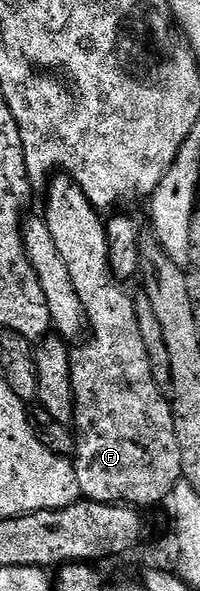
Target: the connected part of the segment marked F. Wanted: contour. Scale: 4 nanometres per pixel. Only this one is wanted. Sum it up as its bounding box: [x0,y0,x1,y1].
[42,175,172,507]

